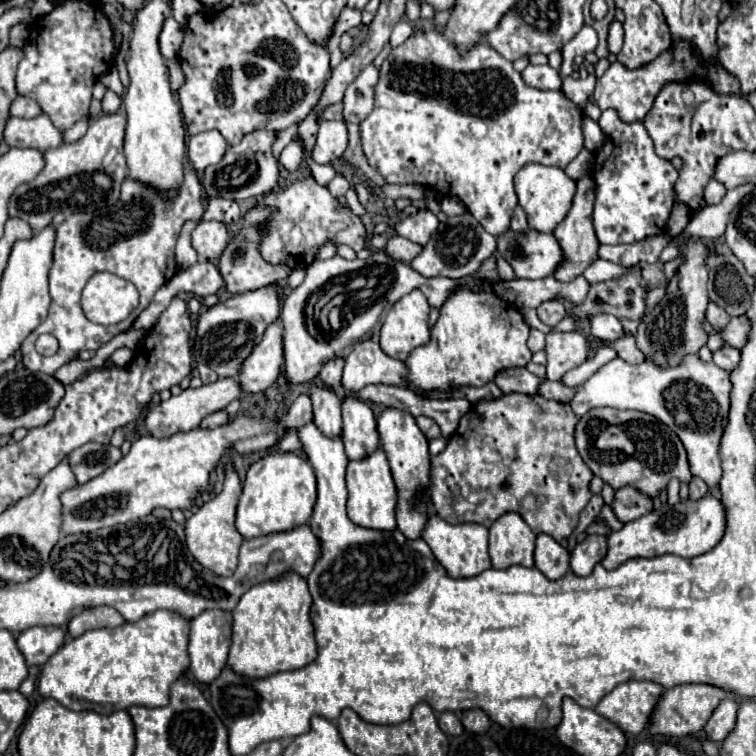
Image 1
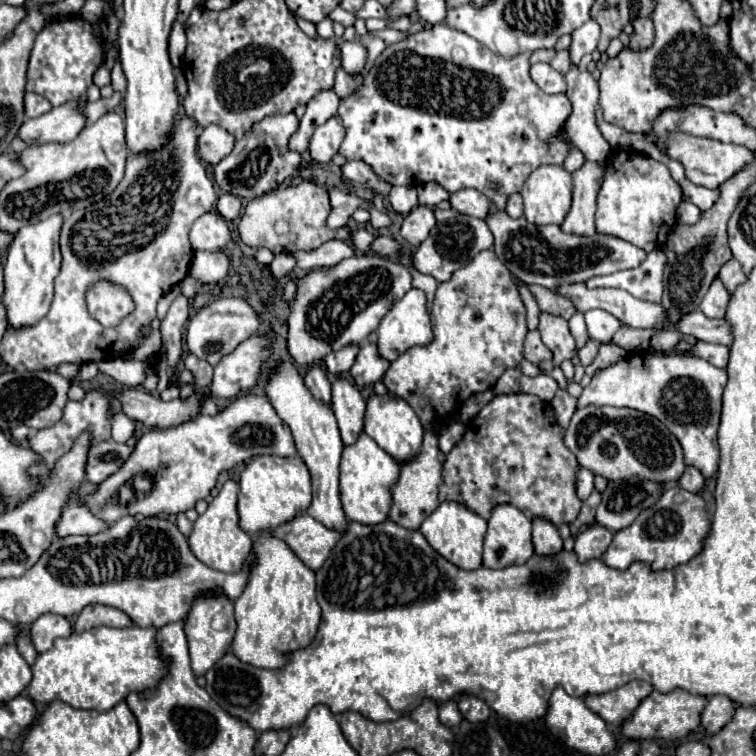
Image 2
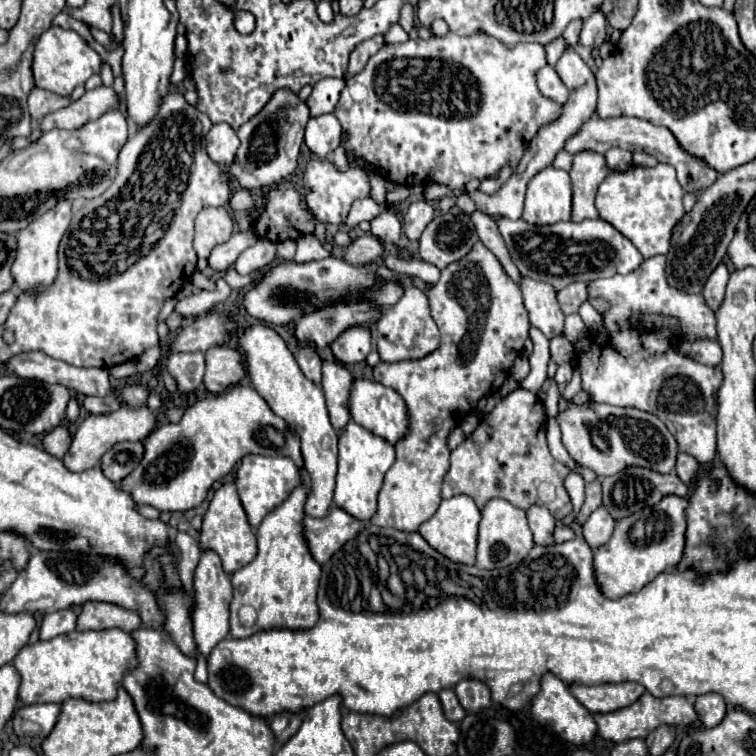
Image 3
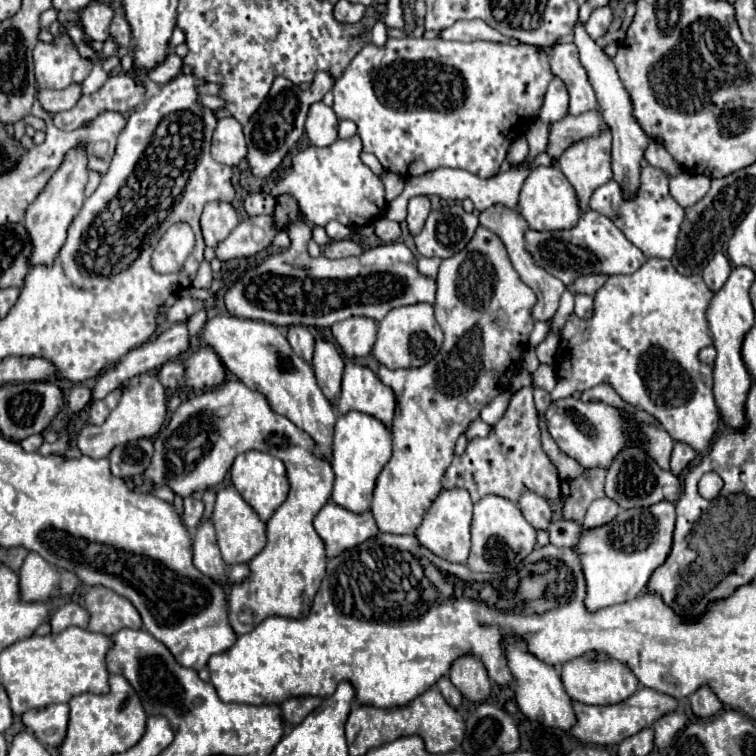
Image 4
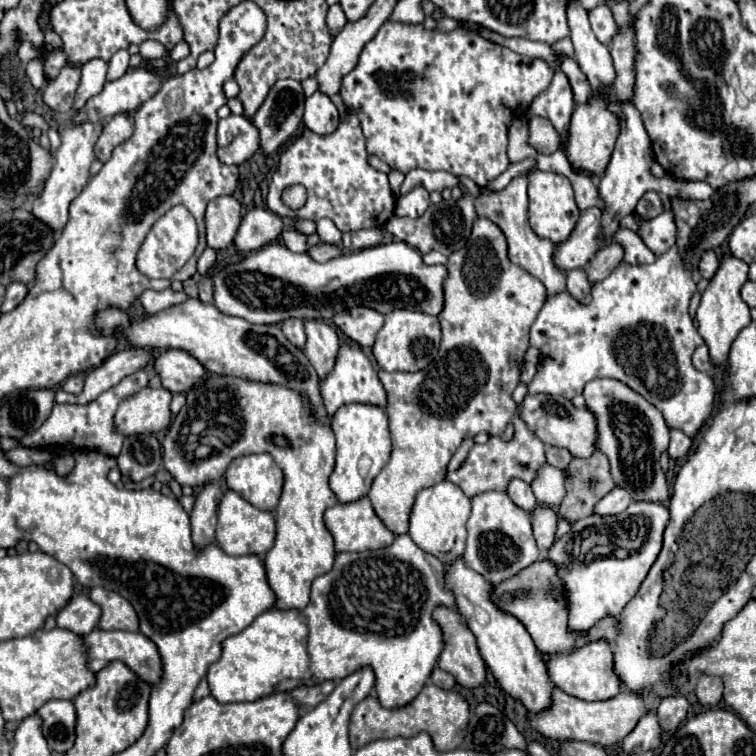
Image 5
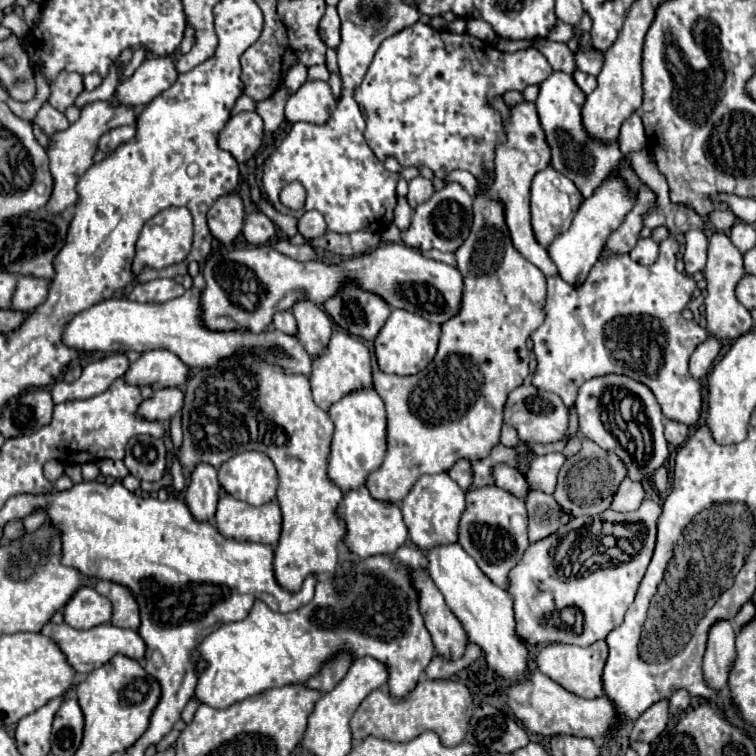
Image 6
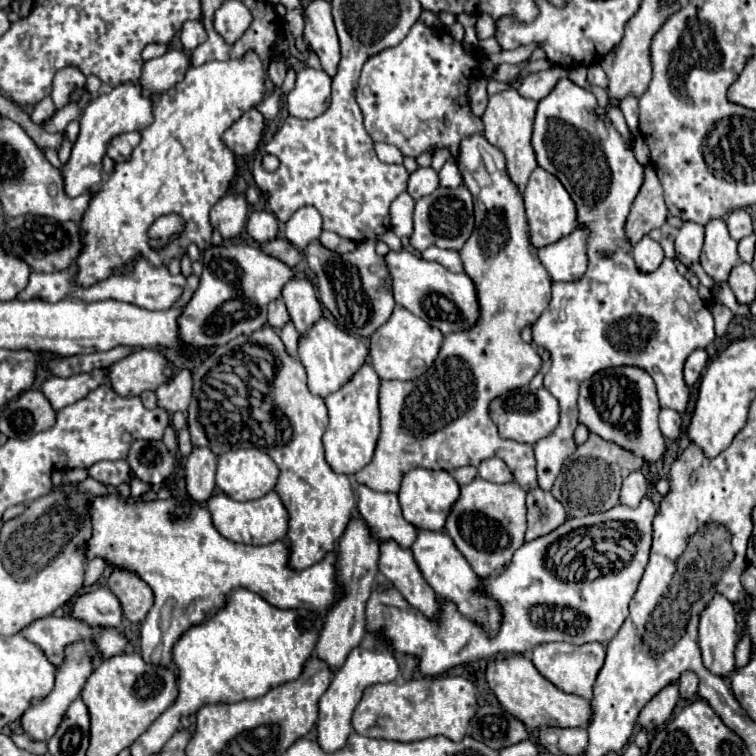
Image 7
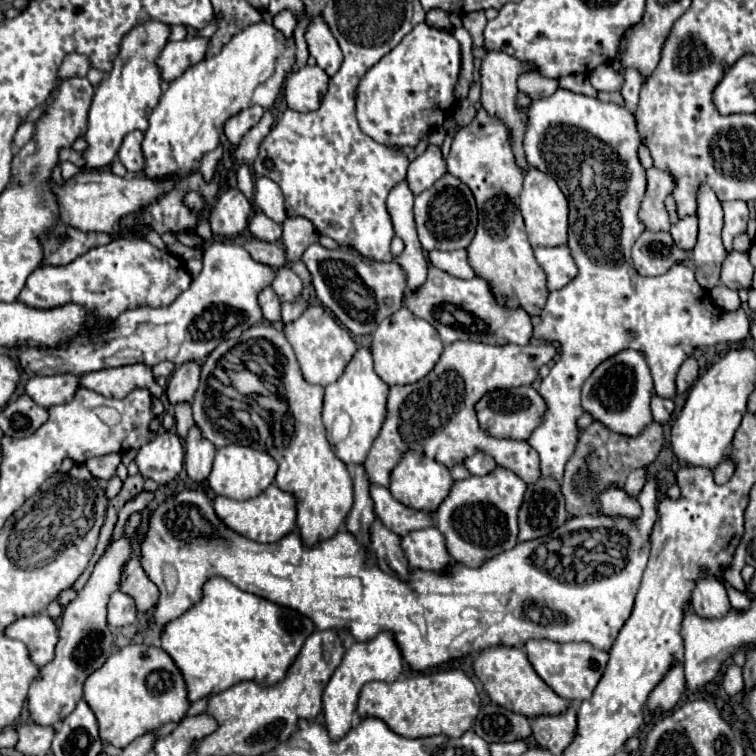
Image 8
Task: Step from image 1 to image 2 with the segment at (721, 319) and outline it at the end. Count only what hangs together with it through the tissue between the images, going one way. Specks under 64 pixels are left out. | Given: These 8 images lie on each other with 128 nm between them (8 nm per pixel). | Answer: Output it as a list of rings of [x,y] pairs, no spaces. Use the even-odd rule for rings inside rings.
[[[716,278],[708,290],[708,294],[704,296],[700,310],[706,316],[726,316],[726,308],[728,308],[728,292],[724,288],[724,284],[720,284],[720,280]]]

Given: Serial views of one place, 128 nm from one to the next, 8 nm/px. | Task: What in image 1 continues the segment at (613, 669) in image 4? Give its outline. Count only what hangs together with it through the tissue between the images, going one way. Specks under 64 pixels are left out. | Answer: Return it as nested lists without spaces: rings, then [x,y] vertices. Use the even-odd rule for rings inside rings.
[[[624,682],[618,684],[604,700],[594,708],[628,734],[640,734],[650,728],[652,712],[664,694],[664,688],[656,682]]]

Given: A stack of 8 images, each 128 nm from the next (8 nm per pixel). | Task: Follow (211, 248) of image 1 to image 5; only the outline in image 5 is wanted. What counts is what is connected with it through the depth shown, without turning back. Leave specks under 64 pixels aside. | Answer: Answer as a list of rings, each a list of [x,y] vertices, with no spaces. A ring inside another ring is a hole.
[[[218,196],[206,208],[206,238],[214,250],[228,248],[240,226],[240,202],[232,196]]]

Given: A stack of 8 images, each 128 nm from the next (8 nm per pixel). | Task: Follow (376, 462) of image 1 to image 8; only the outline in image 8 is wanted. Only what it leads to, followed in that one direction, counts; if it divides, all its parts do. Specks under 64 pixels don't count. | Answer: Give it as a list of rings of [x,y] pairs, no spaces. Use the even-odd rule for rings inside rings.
[[[358,348],[348,368],[336,384],[330,384],[324,393],[324,426],[326,436],[338,460],[346,466],[364,464],[372,442],[376,440],[380,426],[386,418],[386,396],[388,386],[380,380],[372,366],[372,354],[368,348]]]

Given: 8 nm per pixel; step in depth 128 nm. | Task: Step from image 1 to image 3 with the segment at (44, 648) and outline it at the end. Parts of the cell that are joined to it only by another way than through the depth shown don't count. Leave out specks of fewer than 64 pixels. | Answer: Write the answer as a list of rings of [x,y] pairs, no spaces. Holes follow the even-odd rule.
[[[70,608],[50,612],[44,616],[44,620],[40,624],[40,640],[50,640],[54,636],[72,632],[74,628],[76,628],[76,614]]]

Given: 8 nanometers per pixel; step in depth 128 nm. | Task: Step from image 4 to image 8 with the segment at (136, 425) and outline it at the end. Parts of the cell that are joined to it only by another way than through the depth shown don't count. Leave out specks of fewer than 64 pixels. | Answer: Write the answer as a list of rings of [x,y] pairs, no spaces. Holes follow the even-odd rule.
[[[186,362],[186,364],[178,366],[166,386],[168,402],[170,404],[190,402],[198,388],[198,380],[200,380],[200,364],[198,362]]]

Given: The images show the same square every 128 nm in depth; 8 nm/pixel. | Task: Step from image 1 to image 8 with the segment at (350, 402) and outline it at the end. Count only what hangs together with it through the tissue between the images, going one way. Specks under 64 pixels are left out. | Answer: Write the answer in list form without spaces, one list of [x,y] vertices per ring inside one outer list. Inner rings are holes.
[[[280,268],[276,270],[276,280],[272,282],[272,290],[278,294],[282,302],[296,302],[304,290],[304,282],[294,270]]]

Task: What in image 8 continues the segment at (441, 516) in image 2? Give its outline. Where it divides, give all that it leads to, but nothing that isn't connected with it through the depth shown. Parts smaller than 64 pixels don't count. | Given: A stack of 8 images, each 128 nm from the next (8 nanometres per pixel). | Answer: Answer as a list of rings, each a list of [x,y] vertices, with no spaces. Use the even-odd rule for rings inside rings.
[[[408,450],[392,472],[390,492],[398,502],[402,502],[404,506],[408,506],[412,510],[420,510],[420,512],[426,512],[426,514],[436,514],[438,506],[448,496],[452,484],[454,484],[454,480],[450,476],[450,470],[444,464],[440,464],[432,458],[426,458],[424,454],[418,454],[414,450]]]

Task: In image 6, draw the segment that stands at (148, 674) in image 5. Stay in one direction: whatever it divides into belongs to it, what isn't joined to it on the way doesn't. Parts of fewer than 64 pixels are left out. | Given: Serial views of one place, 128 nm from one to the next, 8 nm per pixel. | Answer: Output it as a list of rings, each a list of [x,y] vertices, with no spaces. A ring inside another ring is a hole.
[[[48,622],[48,624],[44,624],[44,628],[40,632],[44,632],[46,636],[52,636],[52,640],[56,640],[60,644],[60,648],[66,654],[72,668],[80,674],[88,674],[88,672],[104,666],[114,654],[122,654],[122,656],[128,656],[132,660],[142,660],[146,654],[146,644],[138,632],[124,630],[124,628],[118,628],[112,624],[100,624],[100,626],[94,626],[90,630],[76,630],[64,622],[62,624]]]

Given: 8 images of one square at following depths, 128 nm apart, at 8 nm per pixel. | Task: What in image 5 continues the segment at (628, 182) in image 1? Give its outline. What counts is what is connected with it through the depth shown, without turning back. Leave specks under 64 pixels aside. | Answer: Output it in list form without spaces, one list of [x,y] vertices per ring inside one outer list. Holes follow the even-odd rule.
[[[664,198],[662,204],[664,204],[664,210],[654,218],[644,220],[642,216],[634,214],[634,220],[638,224],[638,236],[656,256],[668,252],[676,244],[676,224],[672,214],[672,202],[670,198]]]

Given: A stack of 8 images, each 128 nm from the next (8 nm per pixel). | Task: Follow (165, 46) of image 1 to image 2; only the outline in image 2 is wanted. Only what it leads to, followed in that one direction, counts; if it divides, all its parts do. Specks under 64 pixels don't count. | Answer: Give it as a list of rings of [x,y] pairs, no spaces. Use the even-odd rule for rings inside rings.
[[[176,20],[174,26],[172,26],[172,32],[170,32],[170,38],[168,38],[168,52],[170,52],[170,60],[172,60],[172,64],[178,64],[178,62],[182,60],[184,48],[186,48],[184,26]]]

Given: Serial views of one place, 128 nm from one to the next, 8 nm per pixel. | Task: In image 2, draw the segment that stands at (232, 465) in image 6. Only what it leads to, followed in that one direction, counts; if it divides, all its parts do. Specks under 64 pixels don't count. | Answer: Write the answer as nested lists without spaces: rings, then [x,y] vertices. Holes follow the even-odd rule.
[[[256,456],[240,476],[238,514],[240,528],[248,536],[258,536],[300,516],[312,502],[310,472],[300,456]]]

